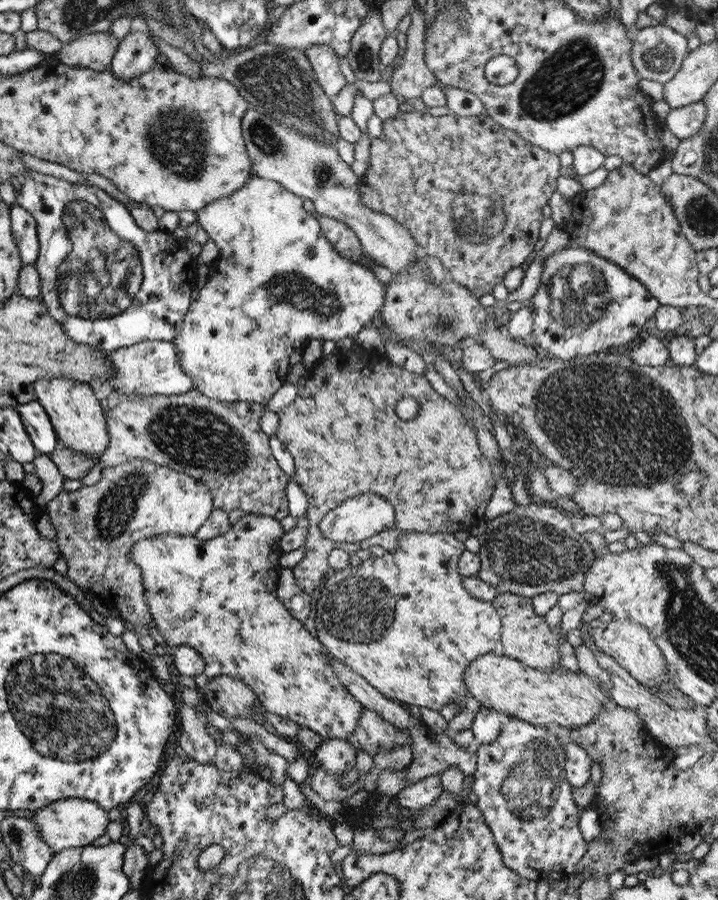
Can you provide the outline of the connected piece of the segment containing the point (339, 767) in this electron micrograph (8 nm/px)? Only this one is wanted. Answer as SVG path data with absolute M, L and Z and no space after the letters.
M323 739L314 753L320 767L334 778L347 774L356 766L355 750L345 739Z

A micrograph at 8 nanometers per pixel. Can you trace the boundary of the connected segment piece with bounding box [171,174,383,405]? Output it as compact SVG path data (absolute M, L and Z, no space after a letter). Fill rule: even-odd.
M253 174L245 181L245 184L233 191L233 194L218 198L207 206L201 207L196 212L196 223L204 230L205 234L213 240L218 248L219 254L214 262L209 265L209 272L205 285L197 294L183 317L177 337L171 341L174 344L175 354L182 371L189 376L192 389L201 395L217 401L240 402L248 401L259 405L265 404L273 397L273 394L285 382L286 372L290 366L289 355L295 353L299 345L305 346L309 339L321 339L328 346L345 337L353 338L358 332L377 318L383 305L383 284L373 277L373 274L359 264L342 258L336 250L327 242L325 235L321 232L317 219L312 212L307 212L301 207L302 198L285 190L278 182L265 180Z

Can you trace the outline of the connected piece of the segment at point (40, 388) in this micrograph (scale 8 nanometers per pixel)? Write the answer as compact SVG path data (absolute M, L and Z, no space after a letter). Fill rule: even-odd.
M43 377L32 385L34 400L47 413L59 440L58 447L70 448L86 457L97 457L105 450L108 445L108 432L104 412L87 383L71 381L65 377Z

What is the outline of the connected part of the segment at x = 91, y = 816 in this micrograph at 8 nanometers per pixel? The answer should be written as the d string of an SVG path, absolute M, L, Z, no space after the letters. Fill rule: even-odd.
M64 799L33 811L32 818L29 820L38 828L43 842L56 853L69 847L91 845L96 838L106 832L107 824L109 824L107 813L93 802L83 799Z

